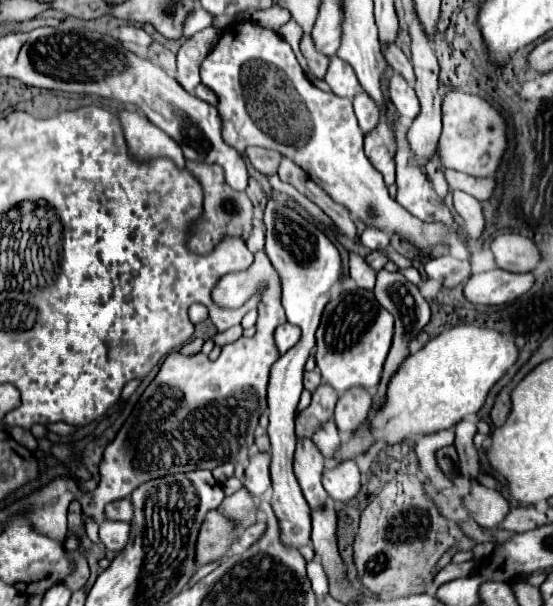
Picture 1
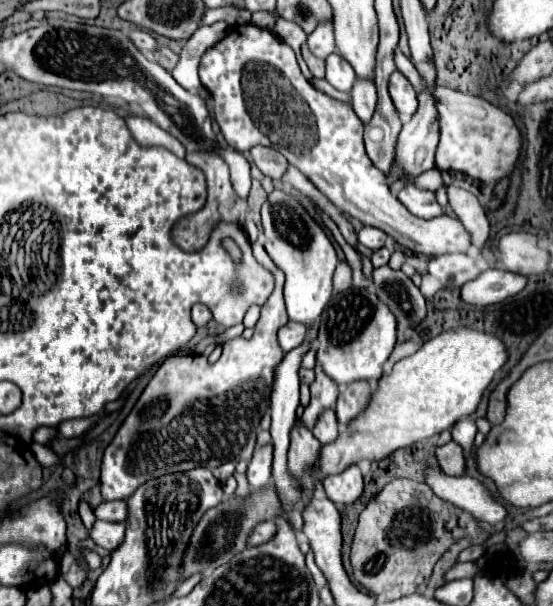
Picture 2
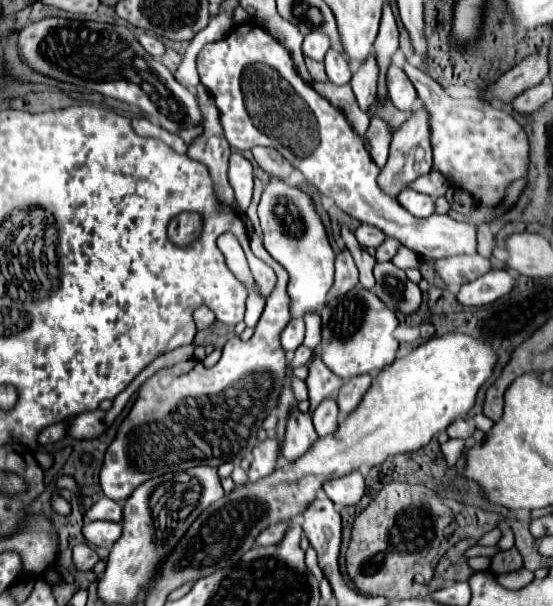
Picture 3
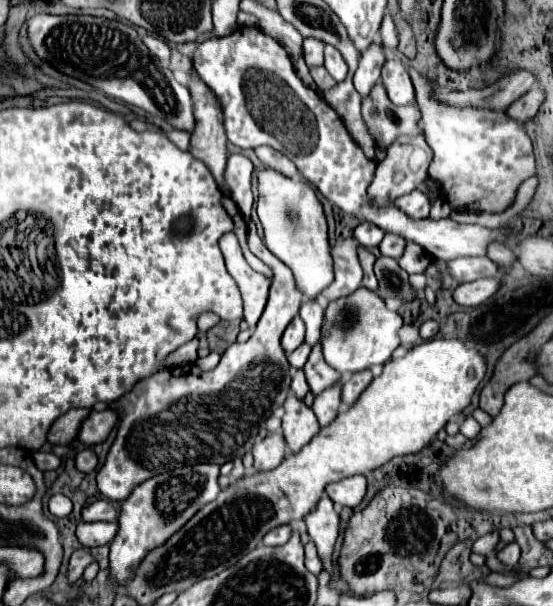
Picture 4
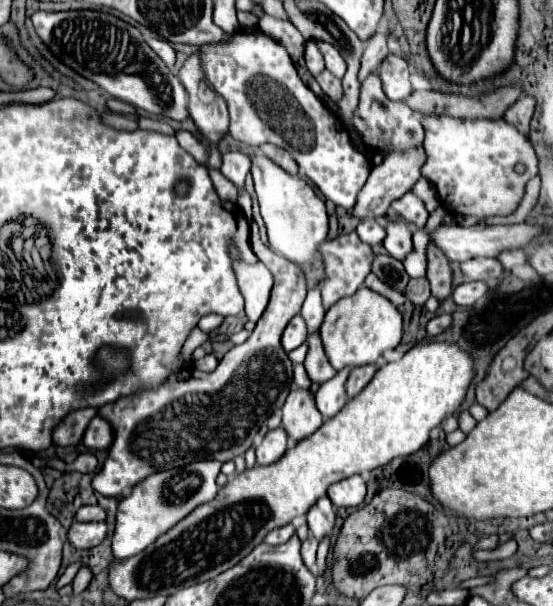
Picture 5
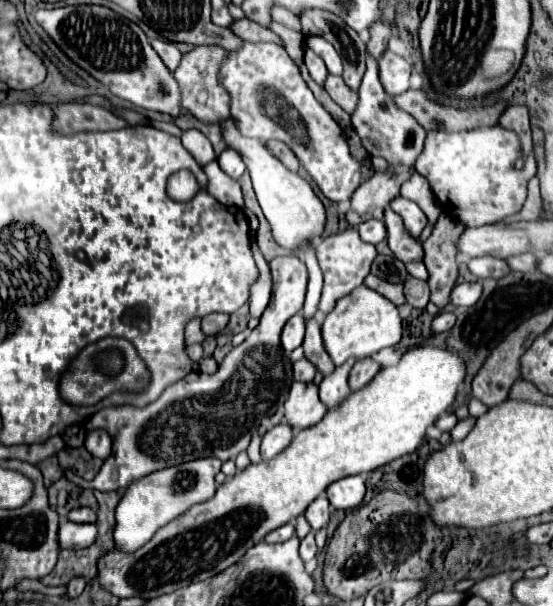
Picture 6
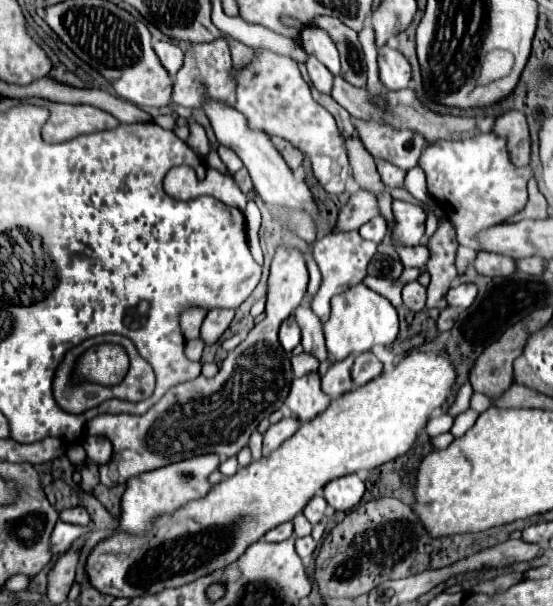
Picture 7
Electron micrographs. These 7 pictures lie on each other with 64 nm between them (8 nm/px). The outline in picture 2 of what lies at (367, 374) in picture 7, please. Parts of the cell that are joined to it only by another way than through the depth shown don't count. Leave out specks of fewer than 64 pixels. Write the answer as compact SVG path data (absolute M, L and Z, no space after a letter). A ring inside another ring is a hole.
M348 384L348 388L342 388L334 408L340 426L348 426L356 416L360 416L368 406L370 396L370 384Z

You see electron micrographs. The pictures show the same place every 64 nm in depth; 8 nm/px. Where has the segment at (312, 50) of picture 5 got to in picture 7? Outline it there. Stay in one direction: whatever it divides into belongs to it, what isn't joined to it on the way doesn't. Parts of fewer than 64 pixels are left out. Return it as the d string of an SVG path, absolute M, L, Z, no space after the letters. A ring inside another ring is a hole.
M308 56L308 60L306 60L306 68L308 68L308 76L310 76L312 84L314 84L320 92L330 94L332 78L334 78L334 76L330 74L330 70L328 70L320 60L316 60L314 56Z

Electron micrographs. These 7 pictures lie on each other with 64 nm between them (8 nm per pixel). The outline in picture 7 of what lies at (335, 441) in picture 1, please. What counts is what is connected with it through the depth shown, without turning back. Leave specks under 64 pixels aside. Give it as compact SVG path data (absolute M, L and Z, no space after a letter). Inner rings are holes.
M348 356L348 360L342 360L340 364L332 364L326 372L326 376L322 378L322 390L324 394L328 394L332 400L350 392L354 388L352 380L350 380L350 368L354 364L354 356Z

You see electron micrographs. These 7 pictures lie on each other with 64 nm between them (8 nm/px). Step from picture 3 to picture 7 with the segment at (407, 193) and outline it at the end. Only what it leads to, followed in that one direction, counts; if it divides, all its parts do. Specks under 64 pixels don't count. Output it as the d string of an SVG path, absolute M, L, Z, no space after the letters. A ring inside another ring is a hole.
M394 200L392 212L396 216L394 238L400 240L400 244L420 244L420 238L424 236L424 230L426 230L424 210L416 204L410 204L404 200Z

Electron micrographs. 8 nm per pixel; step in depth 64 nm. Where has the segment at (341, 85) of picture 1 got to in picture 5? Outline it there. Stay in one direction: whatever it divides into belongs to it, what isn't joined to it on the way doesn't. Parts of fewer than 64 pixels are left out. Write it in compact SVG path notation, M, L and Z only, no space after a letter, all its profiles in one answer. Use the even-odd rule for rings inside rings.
M318 42L318 48L320 48L320 52L322 52L324 60L326 60L326 68L328 68L336 78L342 78L344 72L346 72L346 62L344 62L344 58L340 56L340 52L338 52L332 44L328 44L328 42Z

